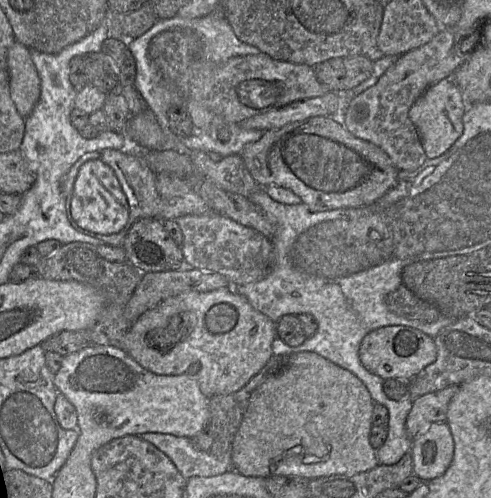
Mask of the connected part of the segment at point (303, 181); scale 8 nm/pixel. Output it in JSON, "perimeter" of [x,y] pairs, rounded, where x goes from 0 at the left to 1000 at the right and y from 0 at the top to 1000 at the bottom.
{"perimeter":[[[646,233],[542,263],[521,285],[501,289],[489,315],[527,373],[587,380],[611,396],[615,408],[637,426],[752,414],[807,371],[813,347],[776,297],[717,271],[690,235]]]}

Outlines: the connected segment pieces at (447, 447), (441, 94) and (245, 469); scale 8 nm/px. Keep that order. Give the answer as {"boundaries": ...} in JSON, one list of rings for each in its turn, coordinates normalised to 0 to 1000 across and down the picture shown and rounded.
{"boundaries":[[[[878,849],[839,886],[841,952],[862,968],[898,956],[925,916],[925,884],[912,849]]],[[[902,159],[874,177],[833,221],[833,237],[853,265],[870,317],[906,307],[943,265],[943,231],[951,215],[939,183],[921,159]]],[[[640,707],[585,717],[580,735],[511,791],[470,898],[475,942],[499,956],[605,956],[627,962],[682,952],[721,954],[772,932],[752,886],[762,807],[743,773],[713,745]]]]}

